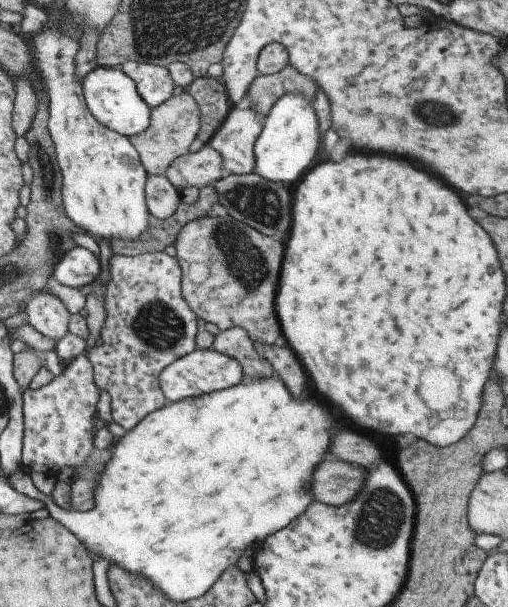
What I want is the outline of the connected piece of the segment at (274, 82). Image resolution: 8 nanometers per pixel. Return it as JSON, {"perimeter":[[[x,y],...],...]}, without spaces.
{"perimeter":[[[290,64],[280,72],[273,75],[259,75],[249,88],[249,96],[254,107],[266,120],[271,108],[285,94],[291,92],[304,93],[314,102],[318,94],[318,84],[314,78],[303,75],[294,65]]]}

